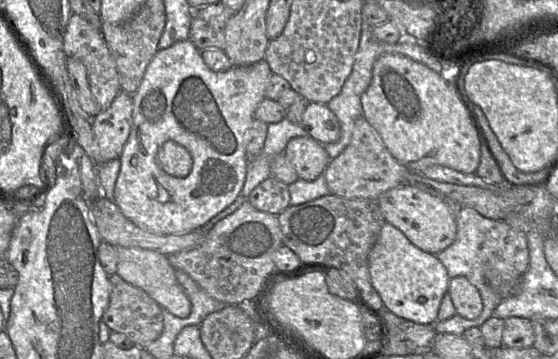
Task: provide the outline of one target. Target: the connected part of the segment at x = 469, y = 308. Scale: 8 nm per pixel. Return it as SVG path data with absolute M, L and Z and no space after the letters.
M466 277L450 279L449 293L457 315L473 320L483 311L483 301L479 290Z

